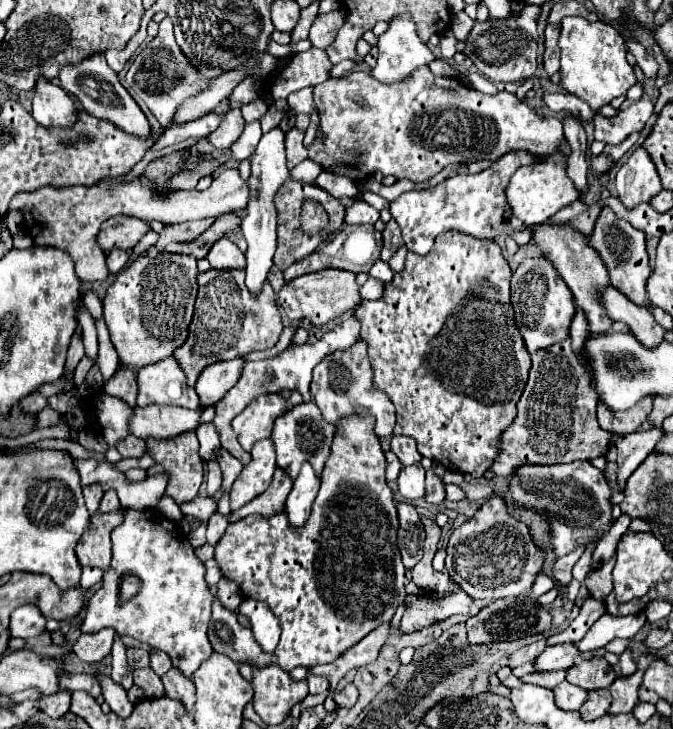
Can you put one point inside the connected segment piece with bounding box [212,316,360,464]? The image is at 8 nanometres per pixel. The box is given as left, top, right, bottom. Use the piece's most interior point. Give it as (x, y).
(292, 370)

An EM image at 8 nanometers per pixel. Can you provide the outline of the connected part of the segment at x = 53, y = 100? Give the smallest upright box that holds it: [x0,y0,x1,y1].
[32,78,76,128]

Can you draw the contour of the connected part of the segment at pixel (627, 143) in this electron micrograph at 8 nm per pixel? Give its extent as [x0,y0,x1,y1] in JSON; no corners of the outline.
[604,134,638,160]

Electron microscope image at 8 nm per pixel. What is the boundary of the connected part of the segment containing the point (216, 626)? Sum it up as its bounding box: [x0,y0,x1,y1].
[210,600,274,668]

